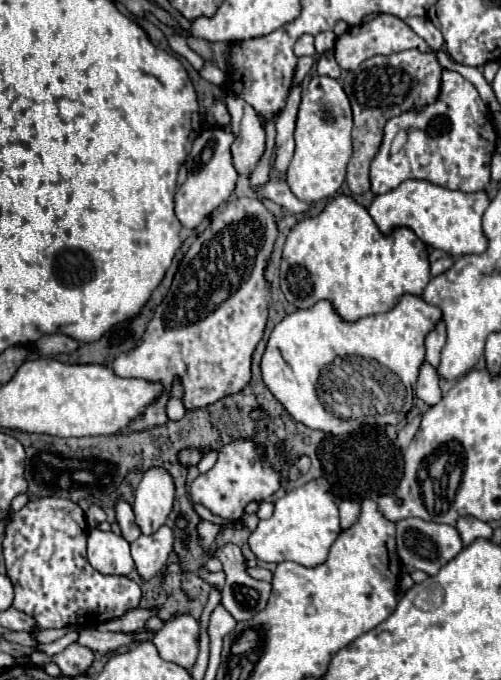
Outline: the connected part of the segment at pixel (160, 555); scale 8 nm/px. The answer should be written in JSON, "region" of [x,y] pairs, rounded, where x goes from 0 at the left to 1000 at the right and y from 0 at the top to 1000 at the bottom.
{"region":[[[325,772],[309,787],[277,787],[261,799],[261,819],[285,851],[301,851],[329,831],[345,810],[349,784],[337,772]]]}

